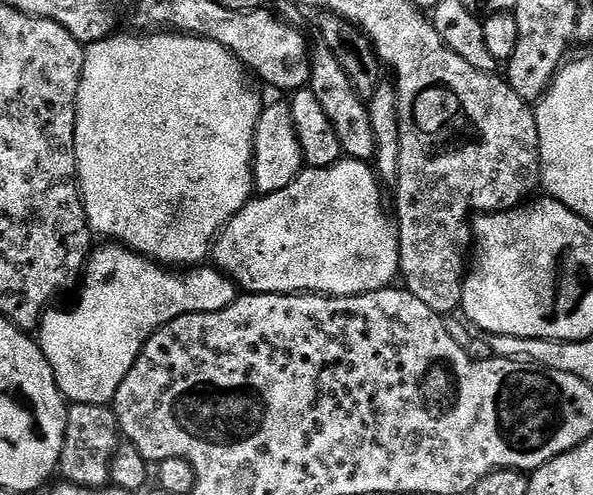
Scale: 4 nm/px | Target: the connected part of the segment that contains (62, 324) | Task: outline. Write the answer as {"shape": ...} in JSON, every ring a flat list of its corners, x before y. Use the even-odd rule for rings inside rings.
{"shape":[[101,243,96,246,89,254,89,261,85,264,83,280,80,282,81,298,77,301,77,306,70,313,60,313,56,307,50,307,45,310,41,324,39,326,39,344,43,355,47,359,47,363,51,363,51,371,55,375,55,383,61,388,61,393,65,397,66,402,78,405,79,403,99,403,100,405,109,405,112,402,115,391,119,391,119,383,123,383,123,379,127,379,127,371,131,371,131,367,135,367,135,359,139,359,139,355,143,351,143,347,151,339,151,335,155,335,155,331,159,331,163,325,171,323,175,319,179,319,184,313,214,313,215,311,223,311,223,307,227,307,231,302,236,301,239,296,239,290,224,273,216,268,193,267,188,271,174,271,172,268,159,265,156,261,151,261,147,257,134,253,133,250,125,245,116,243]]}

